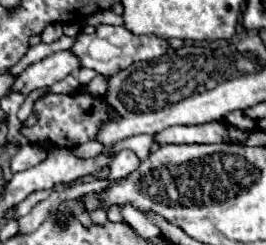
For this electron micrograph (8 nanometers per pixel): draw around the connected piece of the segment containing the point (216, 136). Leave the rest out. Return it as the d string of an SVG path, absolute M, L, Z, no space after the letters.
M206 123L194 127L170 127L162 133L156 133L156 143L222 143L230 141L228 131L220 123Z

